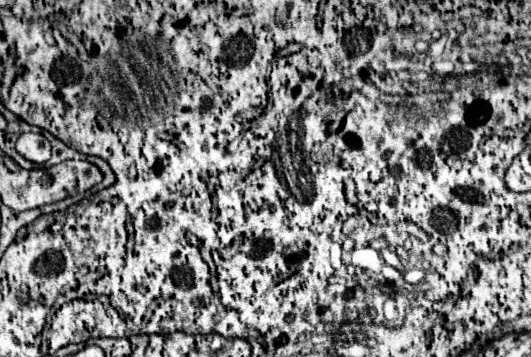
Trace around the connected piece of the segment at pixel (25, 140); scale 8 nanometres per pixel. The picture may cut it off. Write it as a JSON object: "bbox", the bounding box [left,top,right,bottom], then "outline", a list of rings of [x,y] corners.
{"bbox":[16,132,50,164],"outline":[[[40,132],[22,134],[16,142],[16,150],[34,164],[44,164],[50,158],[50,142]]]}

